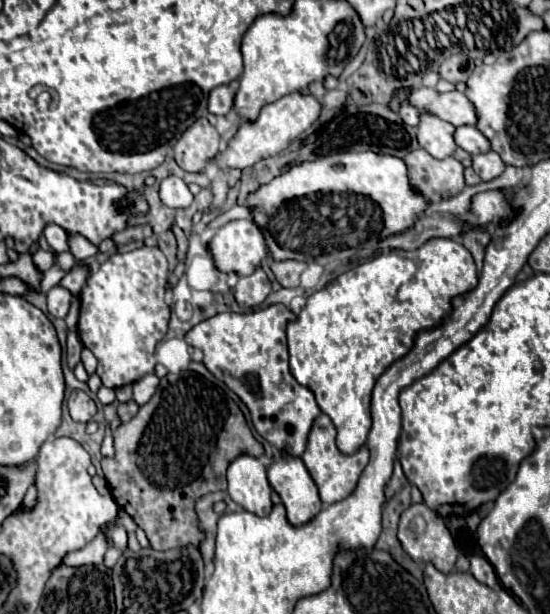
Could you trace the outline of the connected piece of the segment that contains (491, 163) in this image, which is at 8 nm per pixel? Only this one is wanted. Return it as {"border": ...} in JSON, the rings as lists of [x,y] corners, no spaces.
{"border":[[[487,152],[481,156],[473,156],[473,168],[475,168],[475,172],[479,172],[479,176],[483,180],[493,180],[503,174],[505,162],[501,160],[501,156],[497,152]]]}

